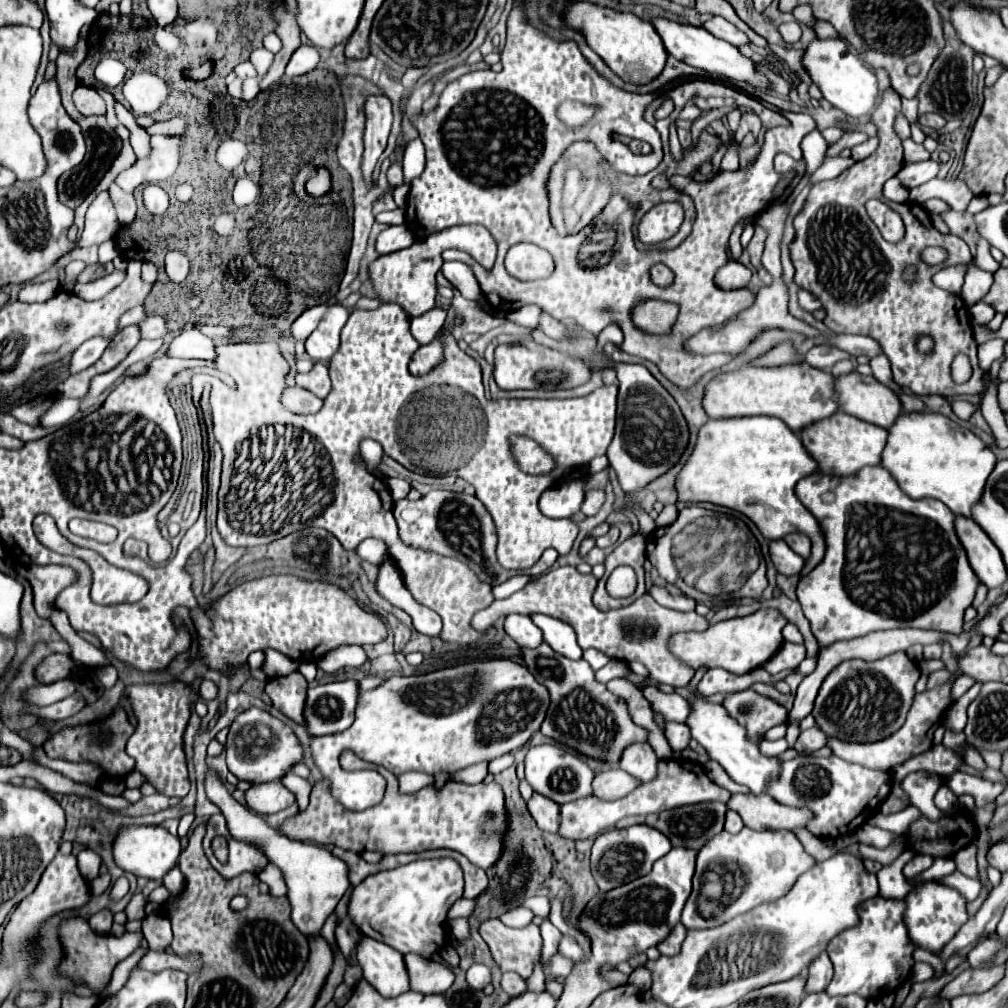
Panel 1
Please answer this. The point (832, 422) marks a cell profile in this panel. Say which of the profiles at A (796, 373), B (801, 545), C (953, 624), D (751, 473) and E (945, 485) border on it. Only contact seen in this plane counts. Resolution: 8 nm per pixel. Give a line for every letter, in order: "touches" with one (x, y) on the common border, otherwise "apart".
A: touches (817, 421)
B: apart
C: touches (847, 474)
D: touches (808, 452)
E: touches (884, 447)

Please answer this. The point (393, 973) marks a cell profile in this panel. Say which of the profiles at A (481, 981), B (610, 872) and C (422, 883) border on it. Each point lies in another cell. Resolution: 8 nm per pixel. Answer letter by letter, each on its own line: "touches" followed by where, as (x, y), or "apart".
A: apart
B: apart
C: touches (384, 942)

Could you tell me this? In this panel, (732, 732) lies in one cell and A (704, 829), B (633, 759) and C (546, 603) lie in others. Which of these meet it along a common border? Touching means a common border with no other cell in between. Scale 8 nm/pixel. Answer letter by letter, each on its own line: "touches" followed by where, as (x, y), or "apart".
A: apart
B: apart
C: touches (691, 678)

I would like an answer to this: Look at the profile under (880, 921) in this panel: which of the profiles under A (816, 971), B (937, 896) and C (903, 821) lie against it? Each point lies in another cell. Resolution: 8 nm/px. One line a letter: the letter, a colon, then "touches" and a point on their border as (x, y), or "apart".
A: touches (832, 968)
B: touches (906, 925)
C: apart

